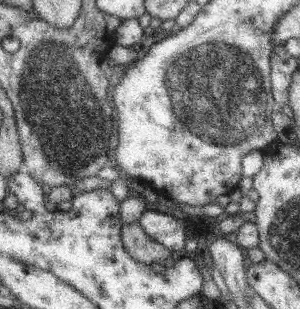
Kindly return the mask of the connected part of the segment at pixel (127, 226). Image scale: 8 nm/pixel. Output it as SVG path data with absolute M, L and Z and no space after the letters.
M122 222L120 227L121 244L127 254L143 265L162 263L167 257L171 257L171 251L163 245L155 243L139 225L139 222Z

